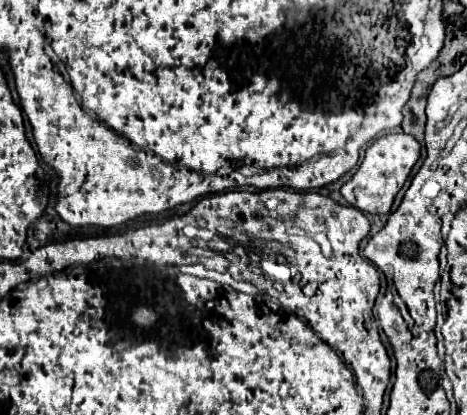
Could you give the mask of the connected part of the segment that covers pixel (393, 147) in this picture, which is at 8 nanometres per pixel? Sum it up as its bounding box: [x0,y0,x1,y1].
[340,132,420,214]

